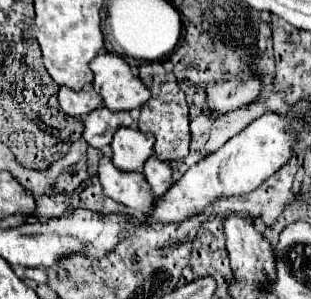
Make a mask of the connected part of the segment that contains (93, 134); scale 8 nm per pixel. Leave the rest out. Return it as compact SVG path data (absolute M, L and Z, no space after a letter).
M97 108L85 116L85 130L83 138L89 142L89 146L101 150L111 144L115 130L123 126L131 126L129 112L113 112L109 108Z

